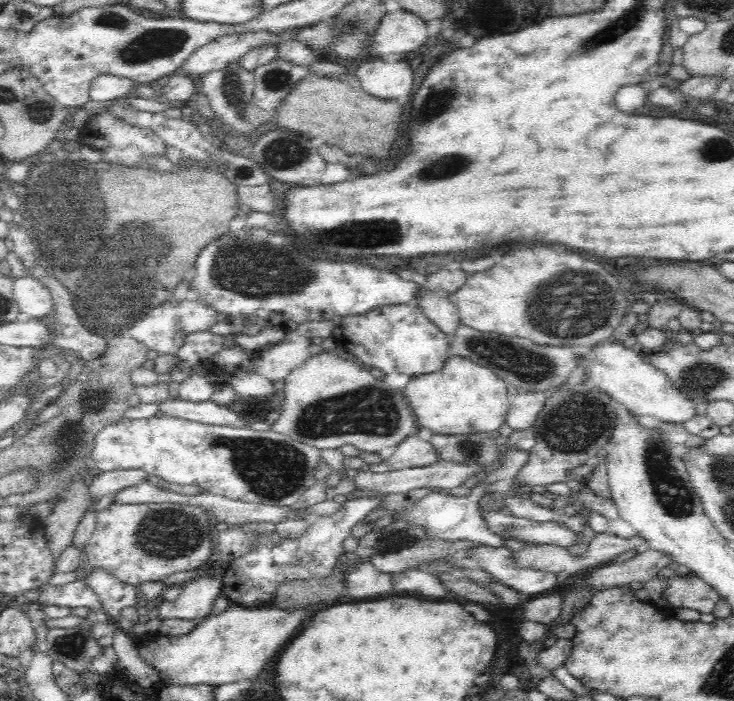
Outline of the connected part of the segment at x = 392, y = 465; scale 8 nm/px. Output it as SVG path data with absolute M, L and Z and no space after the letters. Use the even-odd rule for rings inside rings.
M416 434L404 438L387 458L381 463L367 466L367 470L381 473L403 468L422 468L434 464L438 459L438 453L432 443L420 439Z

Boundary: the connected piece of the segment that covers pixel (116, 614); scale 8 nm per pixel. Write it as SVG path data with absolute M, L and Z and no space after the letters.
M97 572L91 574L87 580L87 585L99 596L101 600L101 610L117 620L120 628L130 633L132 623L120 616L120 610L130 606L137 608L139 604L135 598L135 588L126 585L110 575L110 573Z

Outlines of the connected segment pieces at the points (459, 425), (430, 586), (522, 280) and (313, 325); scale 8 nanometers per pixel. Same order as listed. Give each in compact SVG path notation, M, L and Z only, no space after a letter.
M458 355L446 358L444 366L436 372L411 377L400 391L419 427L430 429L434 434L498 431L505 423L511 403L507 384L492 369Z
M405 570L390 574L390 593L403 594L416 592L426 598L444 598L446 590L440 585L438 577L434 574L420 572L419 570Z
M532 246L506 254L494 268L468 276L460 291L449 295L462 324L479 332L530 340L548 347L590 349L594 344L612 337L630 312L627 297L620 291L618 280L600 264L584 260L578 254L558 254L552 248Z
M330 320L293 324L280 344L254 354L251 359L254 370L268 380L284 380L292 370L311 358L313 338L329 336L335 326L336 323Z

